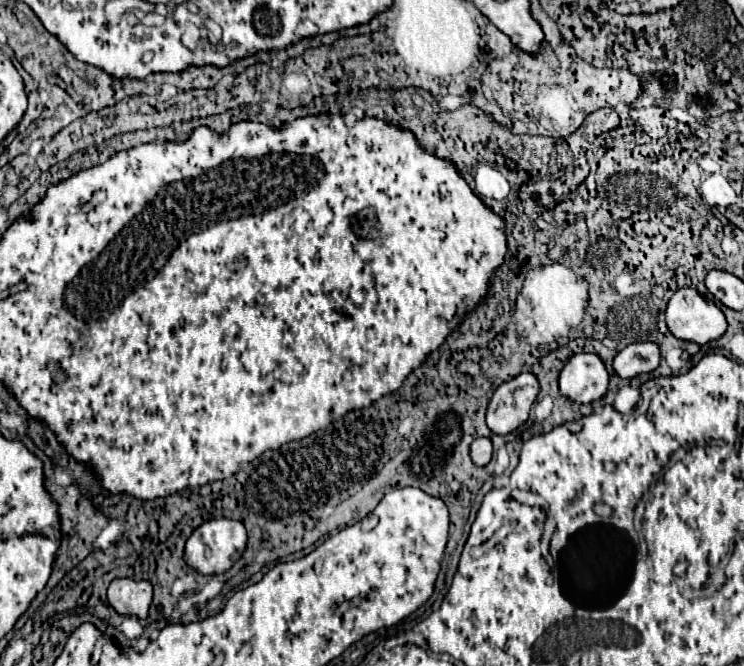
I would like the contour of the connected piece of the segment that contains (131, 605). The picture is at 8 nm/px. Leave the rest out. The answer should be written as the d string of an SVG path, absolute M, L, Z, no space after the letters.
M115 578L107 590L107 598L119 614L147 618L153 588L147 580L135 582L131 578Z

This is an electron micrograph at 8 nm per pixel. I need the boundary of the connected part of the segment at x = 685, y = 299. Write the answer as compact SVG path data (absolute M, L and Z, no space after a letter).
M693 288L677 290L667 304L665 316L675 338L699 346L721 338L727 330L727 320L715 302L703 298Z

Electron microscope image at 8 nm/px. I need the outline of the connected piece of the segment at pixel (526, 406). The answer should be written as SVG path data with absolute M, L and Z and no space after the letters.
M519 374L503 382L491 396L487 408L487 426L493 434L509 434L529 418L531 404L539 394L539 382L533 374Z

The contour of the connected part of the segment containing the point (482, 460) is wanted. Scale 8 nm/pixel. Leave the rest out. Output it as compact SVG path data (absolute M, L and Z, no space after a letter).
M477 438L471 448L471 460L475 462L475 466L487 466L491 462L491 454L493 454L493 444L489 438Z

